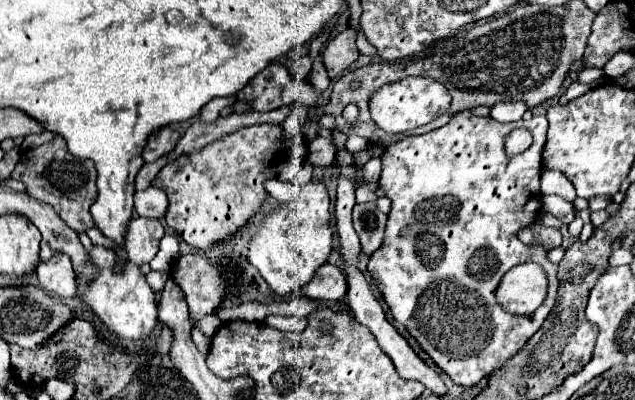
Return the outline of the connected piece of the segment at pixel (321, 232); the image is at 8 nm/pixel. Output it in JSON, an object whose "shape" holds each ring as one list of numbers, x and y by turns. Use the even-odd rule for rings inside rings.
{"shape":[[307,183,295,201,281,205,269,213,255,233,249,247,249,261,265,279,273,295,279,299,297,297,301,287,307,285,315,271,329,259,333,251,333,227,331,227,331,199,323,183]]}

